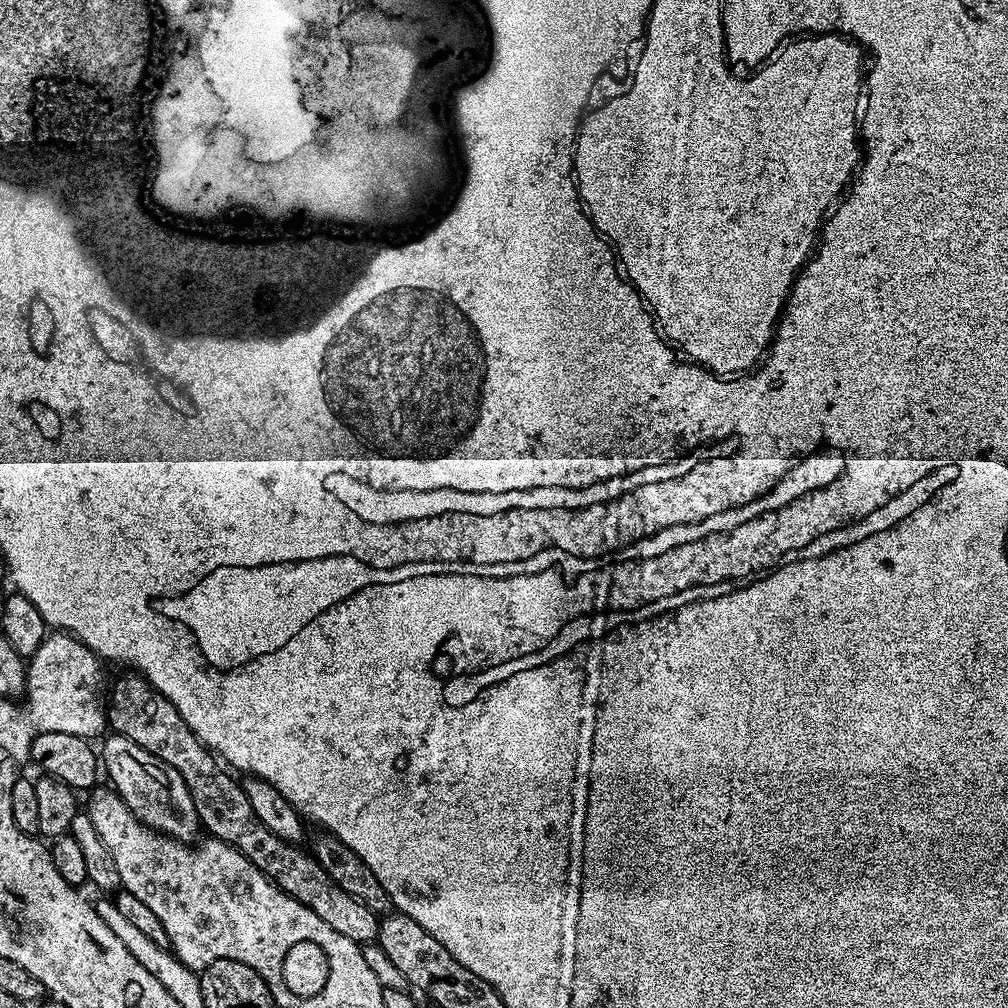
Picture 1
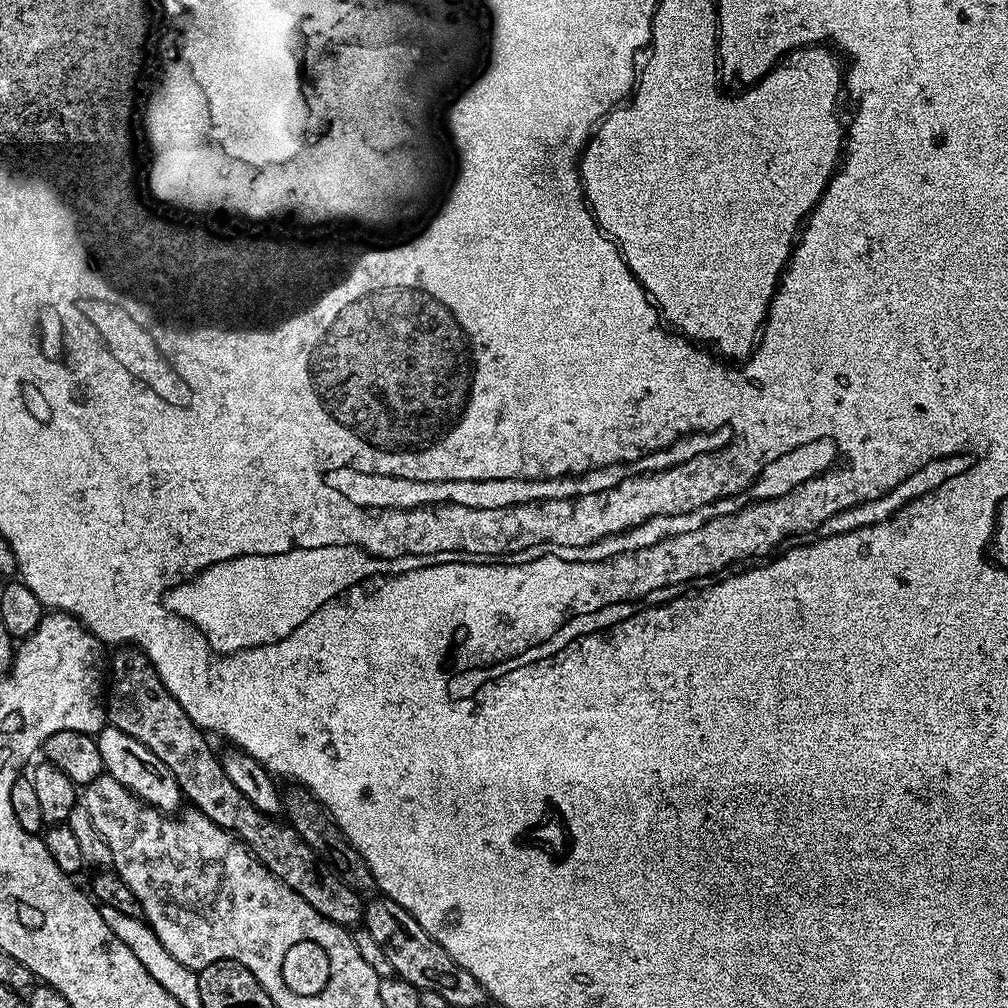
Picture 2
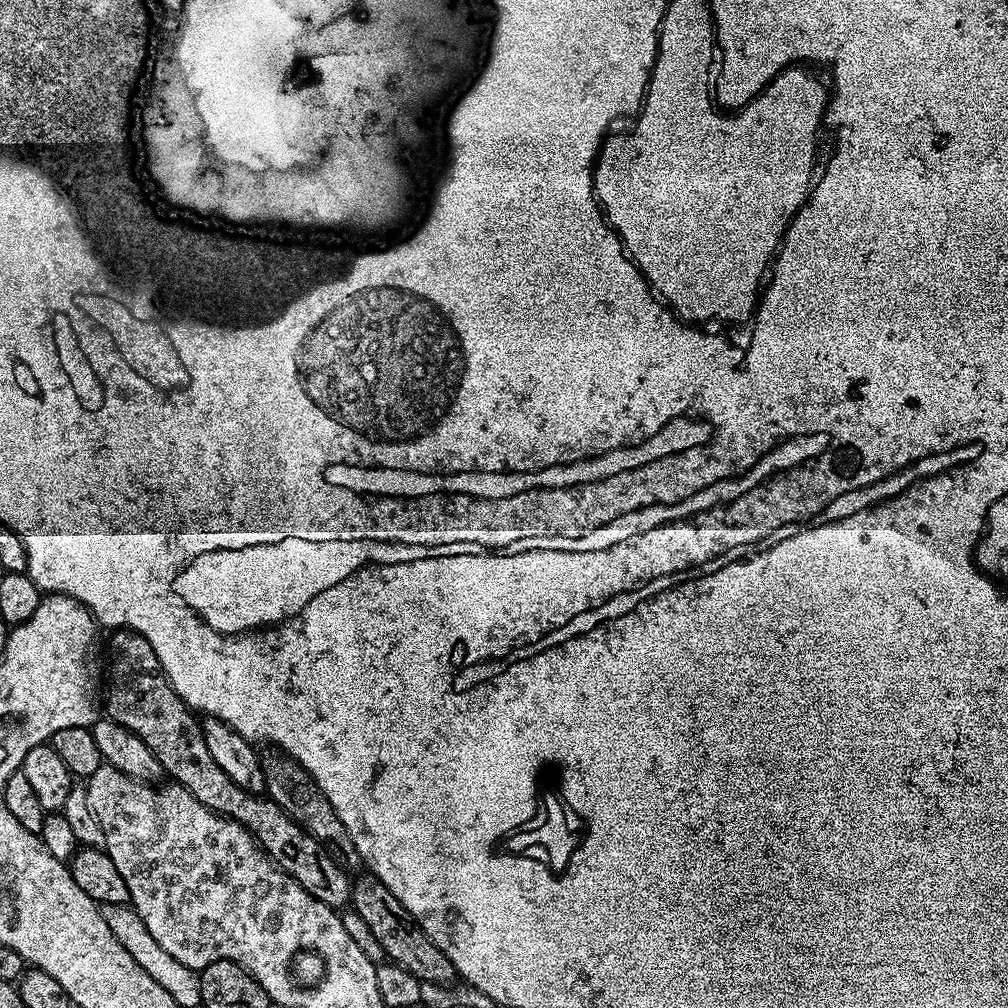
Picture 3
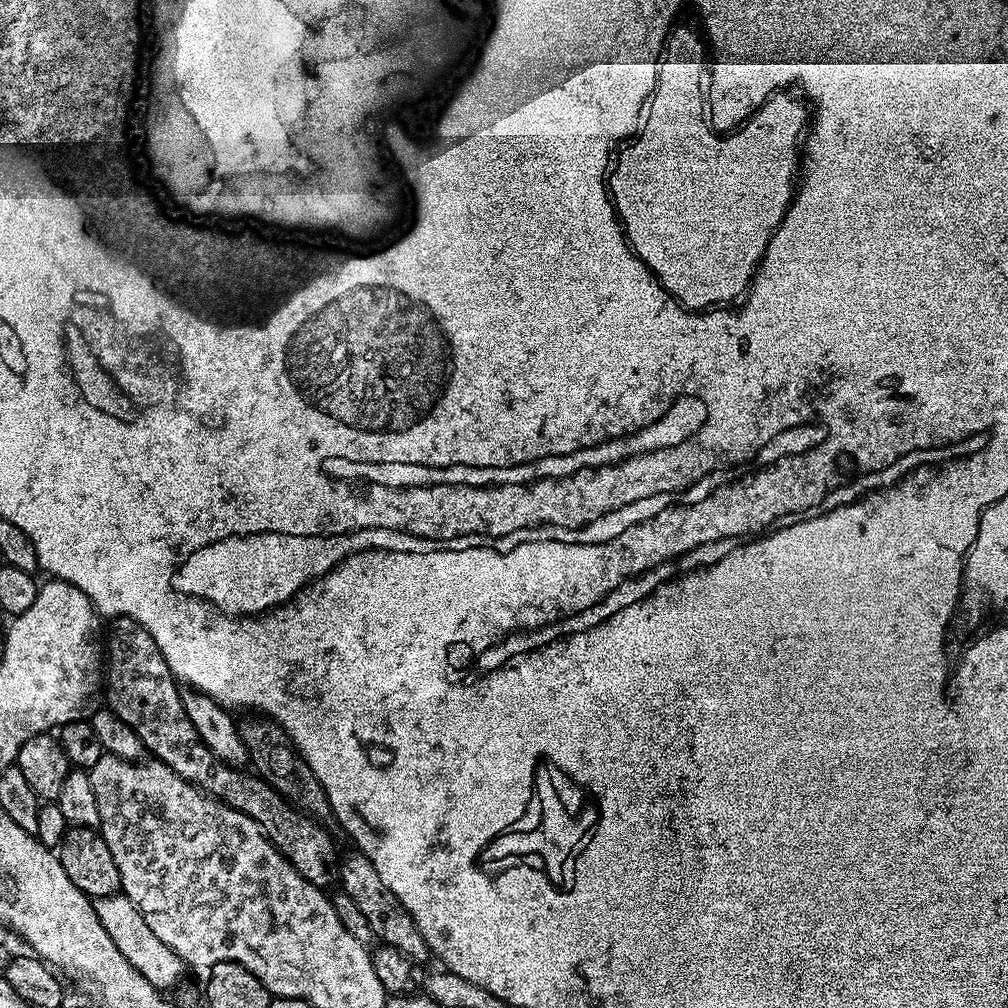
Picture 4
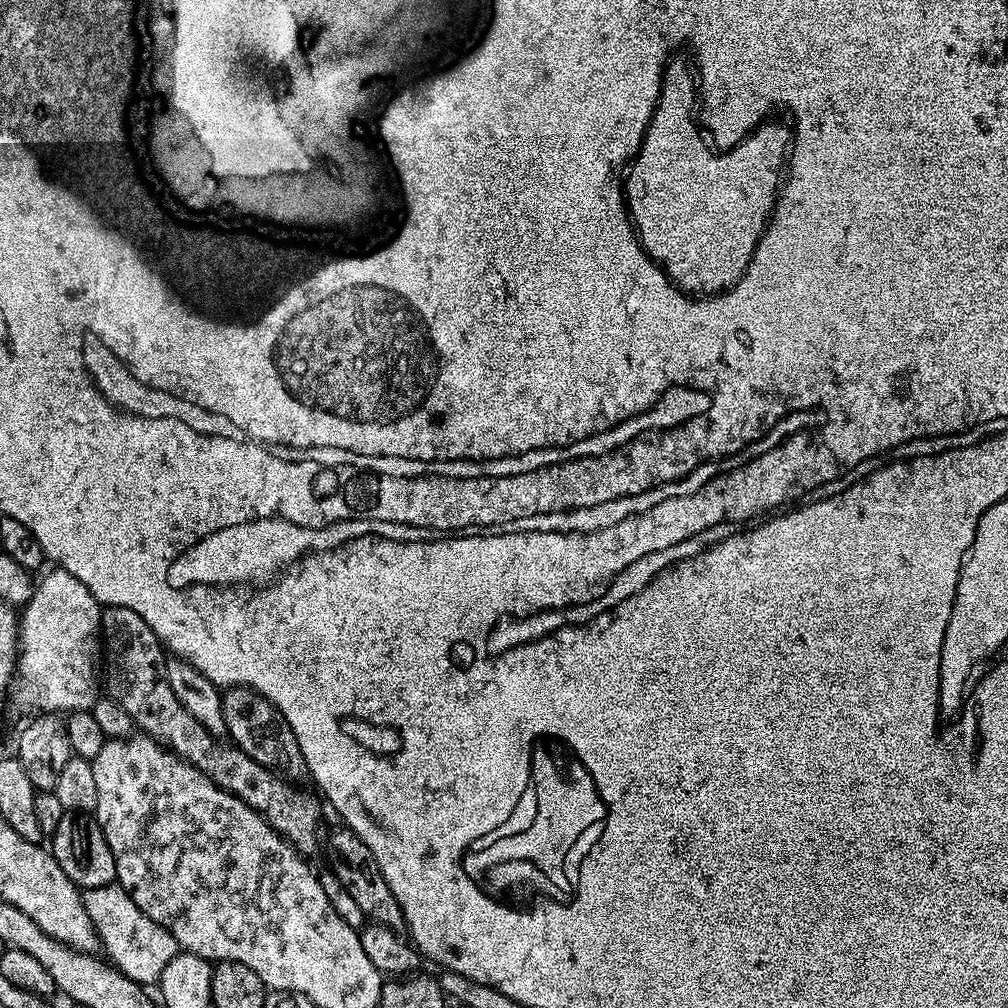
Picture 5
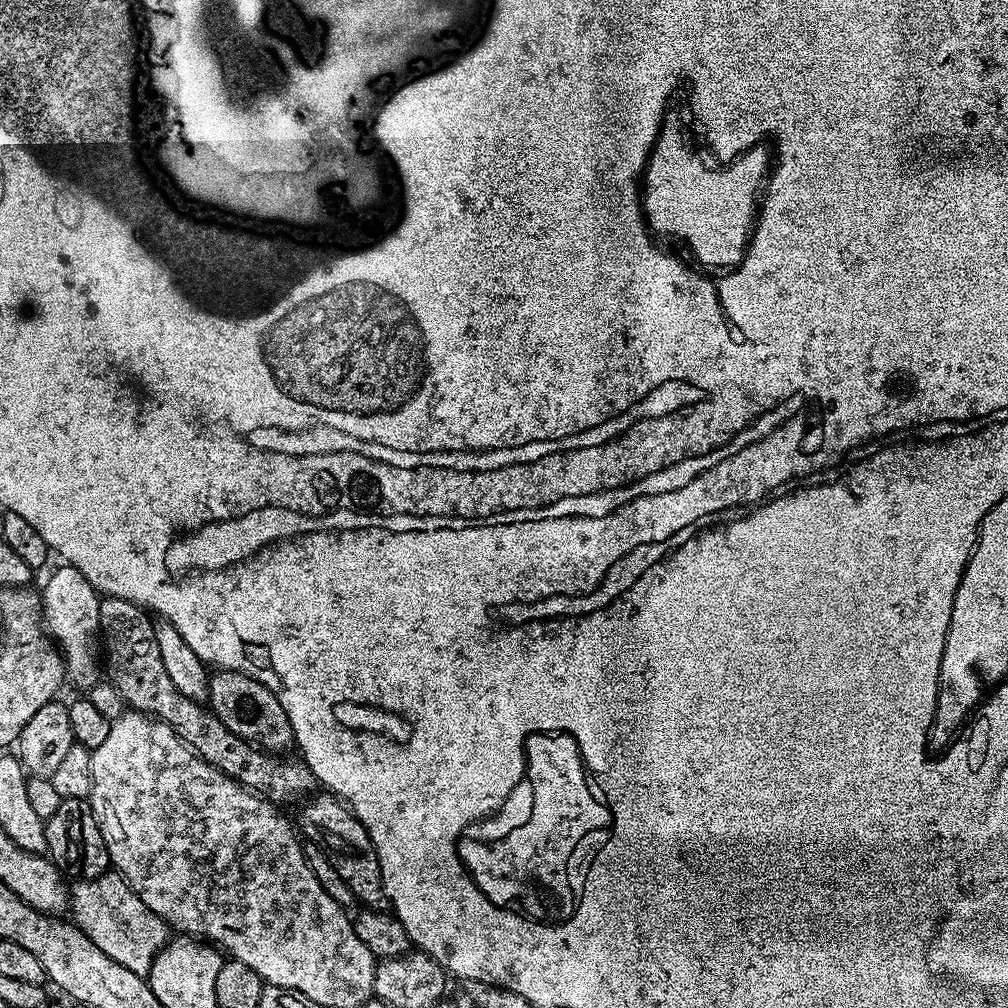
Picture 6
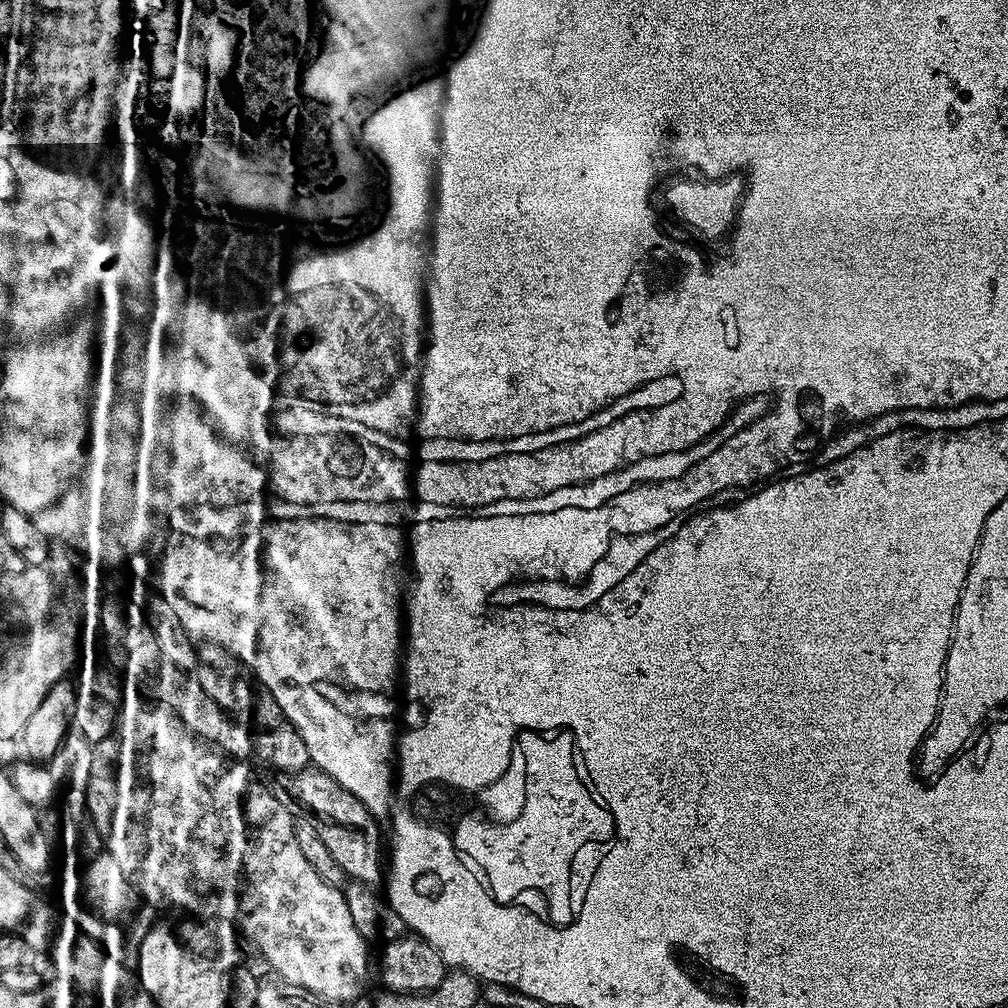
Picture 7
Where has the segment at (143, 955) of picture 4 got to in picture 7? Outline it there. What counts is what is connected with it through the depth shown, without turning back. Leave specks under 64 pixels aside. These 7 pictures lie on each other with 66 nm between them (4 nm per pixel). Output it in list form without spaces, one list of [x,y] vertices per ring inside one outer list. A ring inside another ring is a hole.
[[[100,854],[95,859],[87,861],[84,873],[79,876],[72,872],[60,884],[59,907],[65,916],[74,918],[74,922],[92,940],[100,945],[103,955],[114,958],[118,963],[128,966],[139,957],[140,944],[149,930],[145,924],[116,924],[124,920],[138,905],[138,896],[132,884],[122,874],[122,866],[114,862],[107,854]]]

